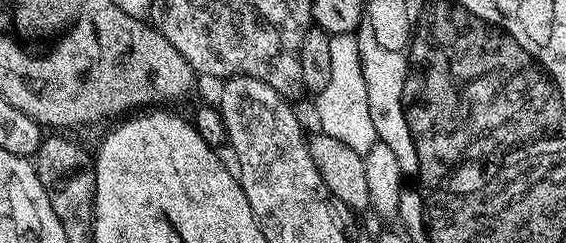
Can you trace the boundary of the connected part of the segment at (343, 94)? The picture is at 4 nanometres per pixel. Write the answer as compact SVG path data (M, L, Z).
M353 32L336 34L330 37L329 45L332 56L331 80L327 88L315 98L316 115L321 125L319 128L323 134L363 152L378 141L378 134L368 109L367 83L364 81L362 60L359 57L358 38Z

